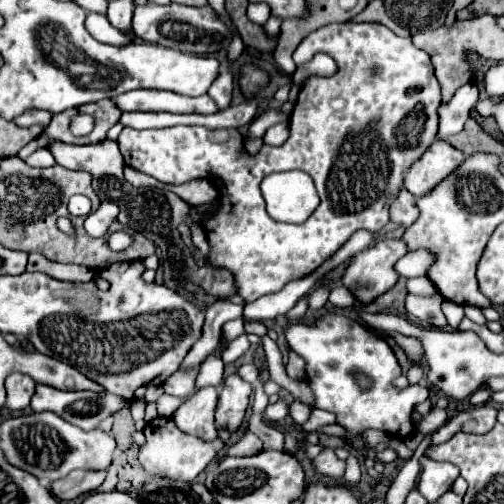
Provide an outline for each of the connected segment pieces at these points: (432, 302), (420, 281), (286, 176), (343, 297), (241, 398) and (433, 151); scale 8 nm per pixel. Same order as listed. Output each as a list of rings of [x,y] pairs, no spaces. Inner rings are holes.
[[[407,295],[407,311],[411,315],[415,315],[417,319],[425,319],[427,325],[433,325],[433,327],[447,327],[447,321],[445,321],[445,315],[441,311],[441,303],[443,299],[437,295],[437,297],[419,297],[419,295]]]
[[[427,277],[407,279],[406,289],[409,293],[419,294],[423,296],[438,294],[438,290]]]
[[[301,171],[273,173],[261,183],[267,213],[275,221],[303,223],[319,205],[313,179]]]
[[[339,285],[339,287],[333,287],[331,289],[331,295],[329,295],[329,301],[337,307],[349,307],[355,303],[355,295],[345,287],[345,285]]]
[[[237,373],[225,377],[219,393],[219,405],[215,411],[217,427],[227,427],[229,431],[239,429],[245,417],[245,409],[249,405],[251,391],[251,385],[243,381]]]
[[[435,141],[405,175],[405,189],[415,197],[423,197],[433,191],[445,177],[449,177],[461,163],[465,153],[449,145],[447,141]]]

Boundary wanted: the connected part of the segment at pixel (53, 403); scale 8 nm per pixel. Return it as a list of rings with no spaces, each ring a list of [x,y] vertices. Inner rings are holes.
[[[37,385],[31,397],[33,411],[53,411],[81,429],[97,429],[99,421],[123,409],[127,403],[117,395],[93,391],[59,391],[49,385]]]

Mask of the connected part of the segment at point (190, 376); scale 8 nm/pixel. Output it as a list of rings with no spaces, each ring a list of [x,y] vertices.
[[[179,369],[177,373],[173,373],[173,375],[167,379],[165,391],[167,391],[169,395],[181,398],[192,395],[195,391],[197,371],[199,371],[199,369],[193,369],[193,371],[181,371],[181,369]]]

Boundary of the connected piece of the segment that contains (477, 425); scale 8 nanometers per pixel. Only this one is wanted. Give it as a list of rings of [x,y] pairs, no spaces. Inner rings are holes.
[[[479,405],[469,411],[461,411],[449,423],[445,423],[441,429],[431,433],[431,445],[439,445],[439,443],[447,441],[457,431],[487,433],[493,429],[495,421],[497,421],[497,409],[491,405]]]

